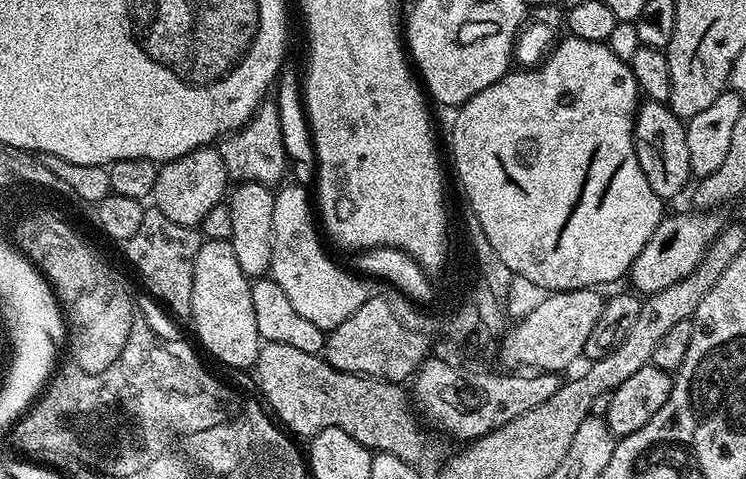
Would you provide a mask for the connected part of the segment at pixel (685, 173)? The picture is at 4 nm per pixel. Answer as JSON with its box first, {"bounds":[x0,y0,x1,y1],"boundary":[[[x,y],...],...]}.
{"bounds":[634,99,693,202],"boundary":[[[645,99],[636,110],[634,135],[638,166],[642,166],[646,182],[650,182],[650,190],[654,190],[654,194],[658,194],[661,200],[671,202],[684,187],[689,187],[688,180],[693,179],[690,170],[690,150],[686,146],[685,121],[679,120],[667,103]]]}

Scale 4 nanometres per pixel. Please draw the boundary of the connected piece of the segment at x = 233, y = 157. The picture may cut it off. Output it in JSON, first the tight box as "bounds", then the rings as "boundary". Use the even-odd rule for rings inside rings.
{"bounds":[218,103,290,186],"boundary":[[[261,103],[254,115],[238,131],[227,133],[219,141],[218,151],[233,181],[246,184],[258,182],[269,186],[279,185],[285,179],[283,176],[286,176],[290,165],[286,146],[282,142],[282,122],[275,103]]]}

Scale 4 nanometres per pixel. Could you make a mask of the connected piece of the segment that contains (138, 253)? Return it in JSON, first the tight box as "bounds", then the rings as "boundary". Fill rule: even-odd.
{"bounds":[123,206,202,317],"boundary":[[[154,206],[145,207],[142,222],[134,238],[130,238],[123,245],[130,263],[136,267],[140,280],[147,291],[173,317],[191,317],[192,295],[194,294],[194,258],[198,258],[198,250],[202,243],[202,236],[196,228],[178,226],[178,222],[170,222],[162,210]]]}

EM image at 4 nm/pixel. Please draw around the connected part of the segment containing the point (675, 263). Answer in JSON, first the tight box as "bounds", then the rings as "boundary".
{"bounds":[630,210,722,294],"boundary":[[[712,210],[691,211],[680,212],[677,216],[665,215],[654,234],[650,234],[650,242],[642,246],[642,254],[638,254],[630,273],[631,287],[637,293],[651,294],[666,290],[666,286],[674,286],[674,282],[686,278],[704,260],[706,250],[720,233],[722,221]]]}

